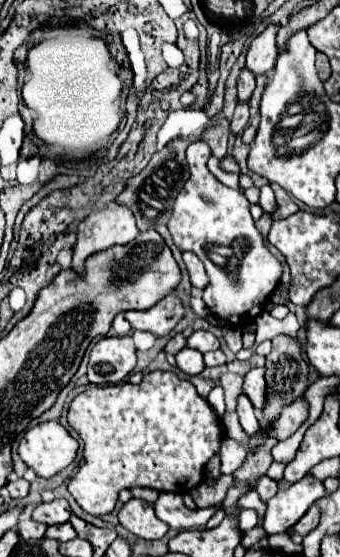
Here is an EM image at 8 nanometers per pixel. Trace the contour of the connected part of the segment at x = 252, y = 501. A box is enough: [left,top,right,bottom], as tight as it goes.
[240,490,266,518]

